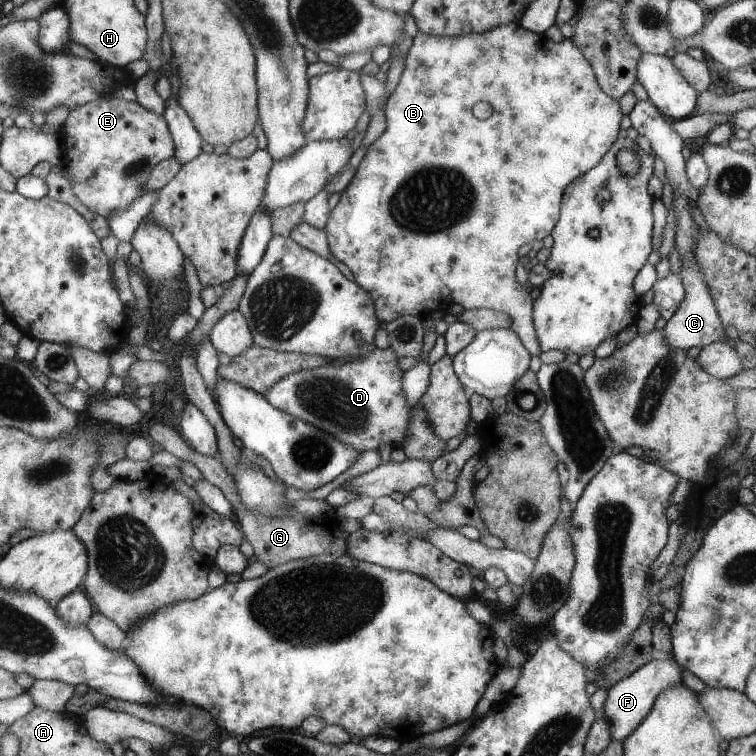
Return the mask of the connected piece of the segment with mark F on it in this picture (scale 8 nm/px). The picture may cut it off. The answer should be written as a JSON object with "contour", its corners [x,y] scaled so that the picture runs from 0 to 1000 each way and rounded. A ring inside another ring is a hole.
{"contour":[[[866,866],[858,876],[837,888],[827,897],[817,899],[811,909],[806,909],[800,929],[792,938],[794,951],[802,956],[806,964],[806,976],[811,984],[823,984],[823,979],[828,978],[840,962],[849,955],[851,950],[865,934],[865,926],[882,913],[892,909],[896,903],[901,903],[898,894],[898,884],[901,881],[892,873],[880,873],[873,870],[874,866]]]}

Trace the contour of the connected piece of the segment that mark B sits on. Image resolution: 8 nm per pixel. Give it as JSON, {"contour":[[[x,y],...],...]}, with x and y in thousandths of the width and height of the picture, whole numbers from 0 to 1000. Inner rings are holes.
{"contour":[[[681,26],[669,29],[667,33],[651,37],[649,40],[638,44],[623,44],[616,46],[585,49],[581,46],[566,46],[565,44],[552,41],[549,48],[545,50],[545,58],[538,65],[537,73],[534,74],[534,83],[532,94],[528,102],[525,114],[520,118],[515,130],[509,132],[508,138],[508,157],[509,169],[508,173],[484,196],[483,205],[475,214],[474,221],[468,225],[467,235],[459,242],[459,246],[450,253],[447,267],[443,270],[438,282],[434,283],[429,306],[434,320],[435,331],[440,340],[443,340],[451,349],[456,349],[468,365],[468,373],[472,374],[478,381],[481,381],[493,397],[495,413],[499,418],[501,429],[515,427],[521,421],[530,417],[544,417],[545,419],[556,419],[557,422],[565,421],[567,414],[581,415],[587,411],[591,405],[598,402],[607,402],[611,410],[623,410],[623,407],[651,407],[652,410],[663,410],[669,413],[677,423],[676,435],[687,446],[689,455],[700,464],[701,471],[713,471],[716,467],[714,455],[712,454],[710,439],[706,434],[706,429],[702,429],[702,397],[700,397],[700,389],[697,384],[689,381],[681,370],[681,347],[684,347],[684,329],[692,323],[692,320],[702,320],[705,317],[716,317],[721,315],[726,307],[729,307],[738,294],[738,283],[741,279],[741,270],[743,262],[743,254],[761,235],[770,231],[774,226],[779,226],[782,221],[796,210],[796,206],[802,204],[807,193],[812,189],[813,180],[819,175],[819,159],[821,159],[821,148],[819,148],[819,138],[813,138],[807,127],[803,127],[796,116],[792,114],[790,102],[786,99],[784,87],[780,81],[770,73],[770,69],[759,60],[753,52],[743,52],[739,58],[718,50],[718,46],[713,44],[702,42],[689,33],[684,32]],[[636,135],[636,151],[644,148],[644,153],[636,153],[636,156],[628,156],[623,143],[628,138]]]}

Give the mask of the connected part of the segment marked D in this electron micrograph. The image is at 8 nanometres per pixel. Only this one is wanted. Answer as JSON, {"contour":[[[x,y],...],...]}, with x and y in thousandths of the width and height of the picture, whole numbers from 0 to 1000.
{"contour":[[[496,459],[489,470],[483,470],[479,475],[459,475],[458,479],[447,483],[443,483],[440,478],[433,483],[373,497],[373,501],[364,505],[349,525],[365,541],[372,541],[386,552],[393,552],[396,556],[435,573],[447,583],[464,589],[475,597],[499,597],[504,587],[516,590],[517,595],[530,594],[542,560],[541,541],[544,540],[537,533],[537,525],[533,524],[530,513],[533,493],[526,483],[526,472],[517,459],[509,462]]]}

